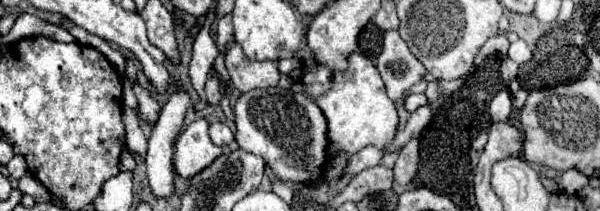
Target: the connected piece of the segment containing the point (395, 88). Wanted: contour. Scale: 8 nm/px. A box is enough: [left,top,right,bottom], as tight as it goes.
[376,31,424,101]

